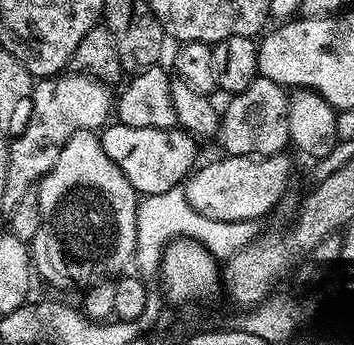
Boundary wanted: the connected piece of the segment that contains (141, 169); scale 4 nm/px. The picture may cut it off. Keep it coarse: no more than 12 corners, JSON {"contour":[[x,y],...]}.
{"contour":[[177,126],[101,129],[104,154],[143,197],[177,189],[196,167]]}

